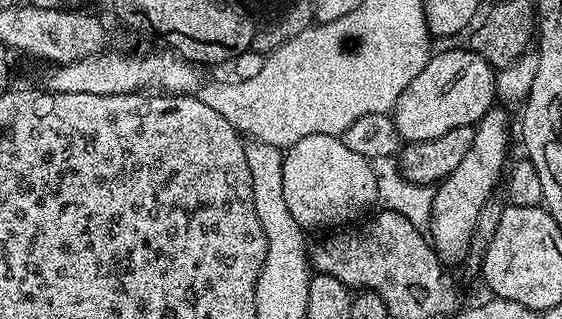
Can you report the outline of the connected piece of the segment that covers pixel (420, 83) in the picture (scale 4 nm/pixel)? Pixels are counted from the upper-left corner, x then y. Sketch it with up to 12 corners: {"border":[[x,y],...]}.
{"border":[[469,47],[435,51],[392,117],[406,142],[477,124],[495,69]]}

